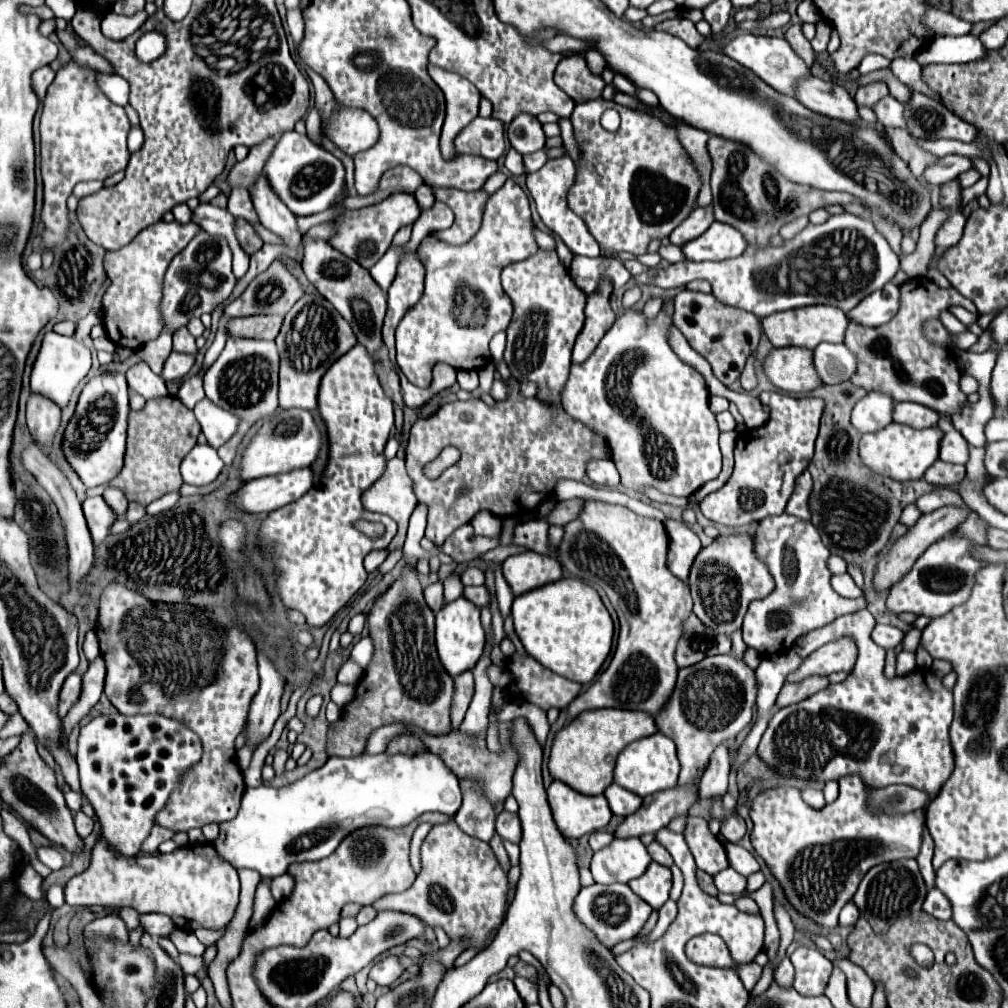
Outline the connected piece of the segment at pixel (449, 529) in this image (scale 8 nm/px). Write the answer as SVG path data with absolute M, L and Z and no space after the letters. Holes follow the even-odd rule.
M515 377L503 381L509 389L507 399L495 401L493 405L487 405L481 399L451 401L441 405L431 417L417 419L411 427L407 447L407 473L411 475L417 501L429 507L425 537L435 545L441 545L459 525L469 523L479 511L491 511L491 515L499 519L517 517L523 511L535 511L541 501L553 497L553 489L559 479L581 481L585 477L585 467L589 461L611 457L607 443L599 433L595 433L595 429L589 429L587 425L567 415L563 407L549 405L537 397L523 397L519 393L519 381ZM447 445L459 449L459 461L443 471L441 477L433 481L427 479L423 475L423 465L433 461Z

